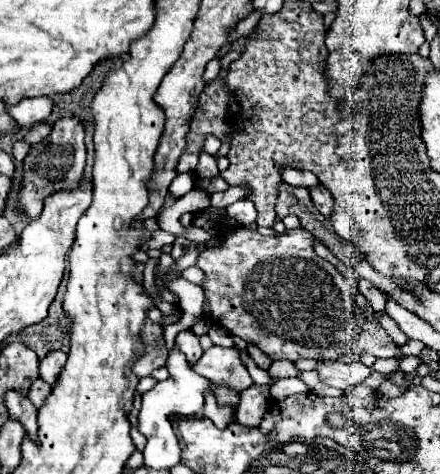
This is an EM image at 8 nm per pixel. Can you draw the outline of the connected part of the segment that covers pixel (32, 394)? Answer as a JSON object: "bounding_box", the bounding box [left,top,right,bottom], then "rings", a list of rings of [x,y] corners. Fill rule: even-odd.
{"bounding_box":[29,379,51,409],"rings":[[[35,379],[35,383],[31,385],[31,389],[29,389],[29,401],[37,407],[37,409],[41,409],[41,405],[43,405],[43,401],[47,399],[47,395],[51,393],[51,387],[43,381],[43,379]]]}

